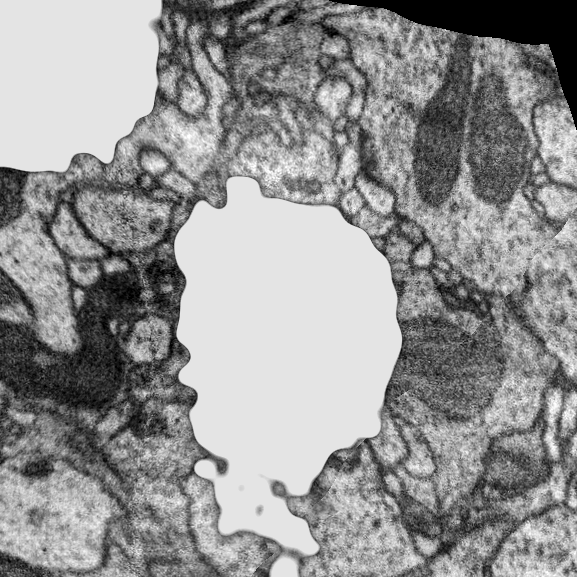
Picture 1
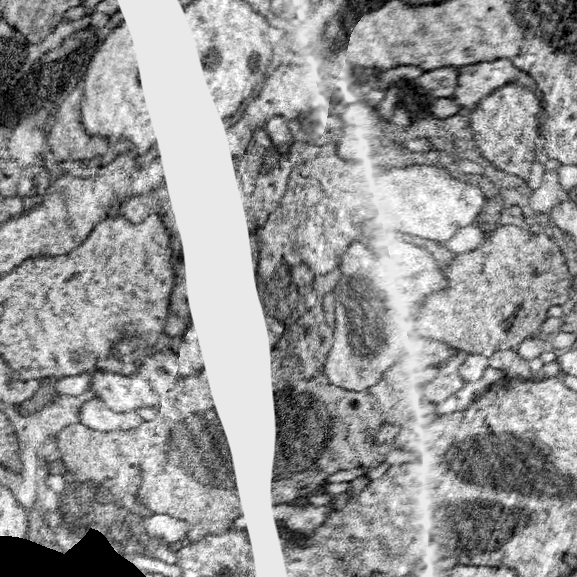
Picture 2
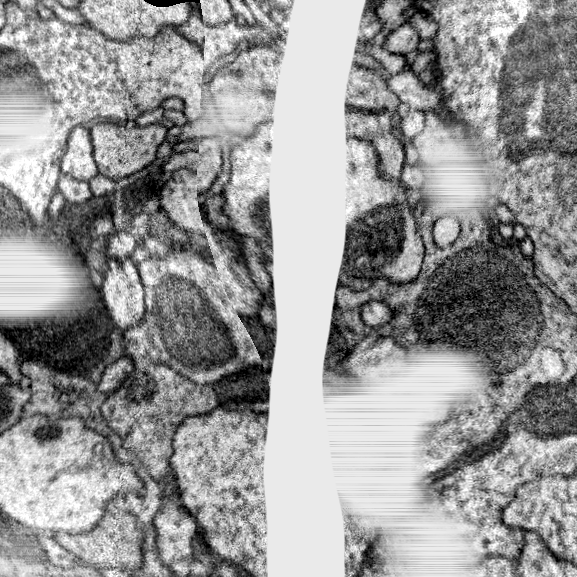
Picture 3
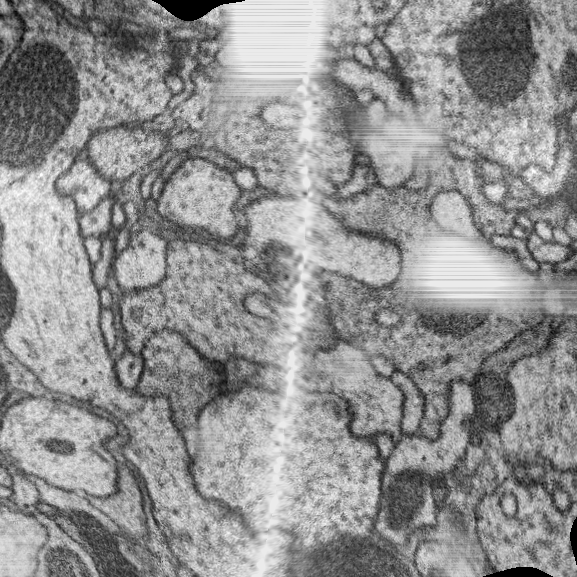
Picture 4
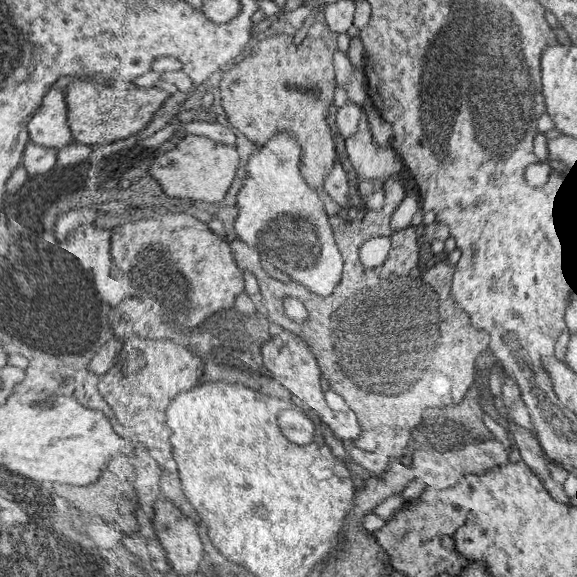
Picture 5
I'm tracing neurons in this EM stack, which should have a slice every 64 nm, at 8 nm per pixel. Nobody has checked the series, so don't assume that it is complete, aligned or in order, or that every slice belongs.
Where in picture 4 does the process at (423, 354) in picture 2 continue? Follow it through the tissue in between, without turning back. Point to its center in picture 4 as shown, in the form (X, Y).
(364, 176)

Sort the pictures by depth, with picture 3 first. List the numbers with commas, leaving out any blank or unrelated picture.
3, 5, 1, 2, 4

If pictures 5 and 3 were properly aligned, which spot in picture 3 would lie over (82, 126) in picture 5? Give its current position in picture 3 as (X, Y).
(104, 162)

